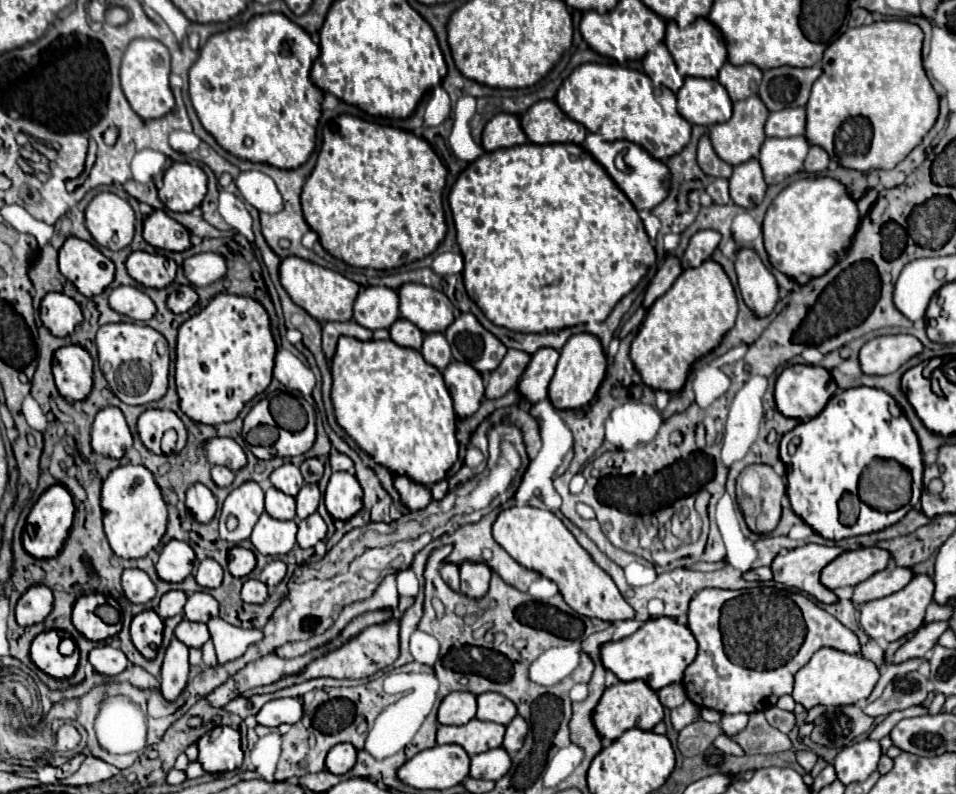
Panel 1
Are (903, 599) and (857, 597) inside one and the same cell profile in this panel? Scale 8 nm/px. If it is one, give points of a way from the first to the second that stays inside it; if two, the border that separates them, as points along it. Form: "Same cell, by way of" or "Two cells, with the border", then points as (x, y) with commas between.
Two cells, with the border (858, 606), (866, 604), (866, 602), (872, 602), (872, 600), (879, 600), (884, 598), (884, 596), (890, 596), (890, 594), (902, 590), (915, 575)

